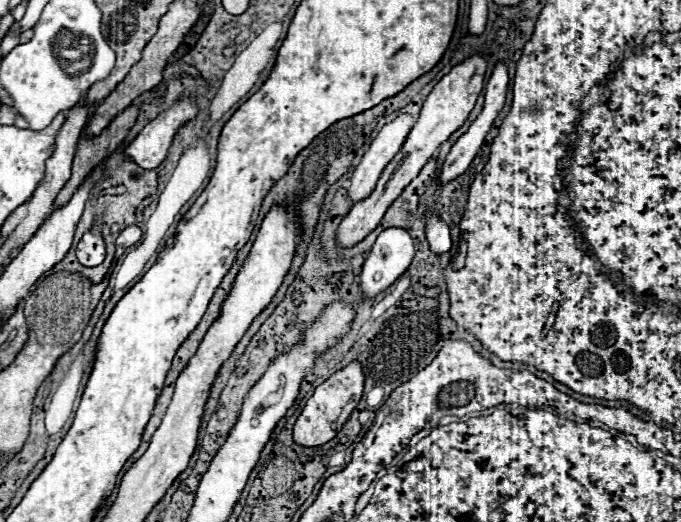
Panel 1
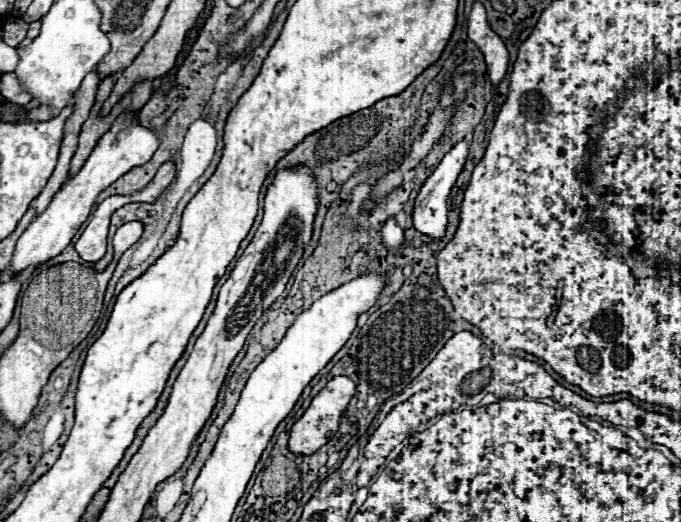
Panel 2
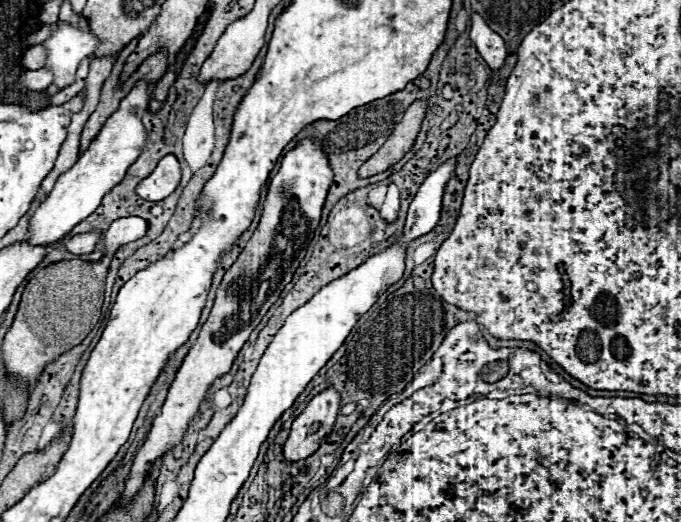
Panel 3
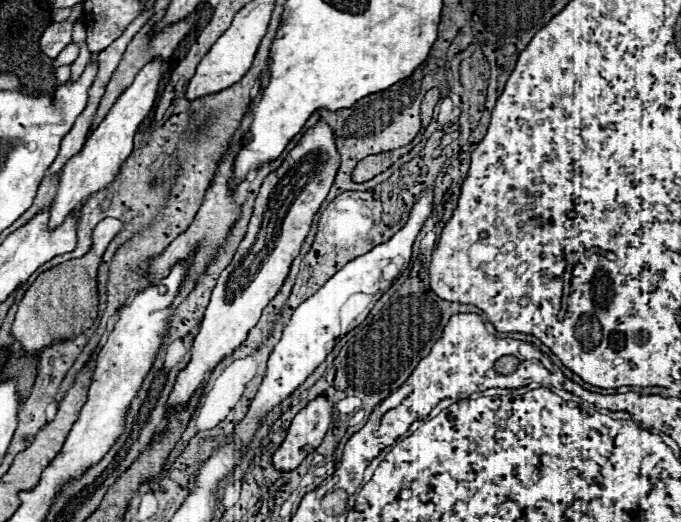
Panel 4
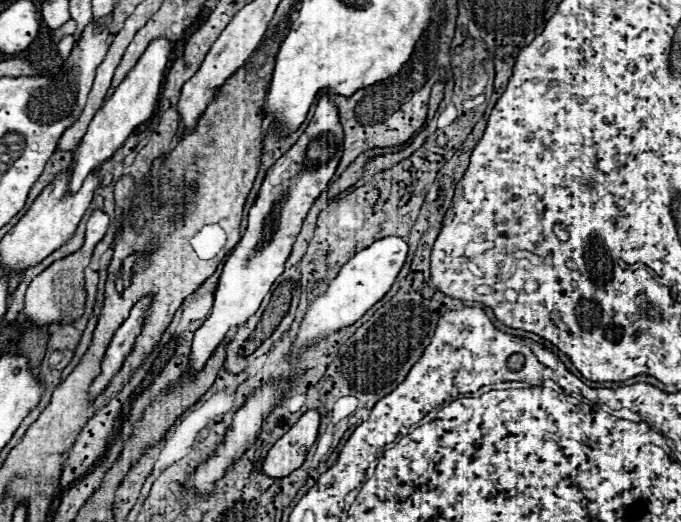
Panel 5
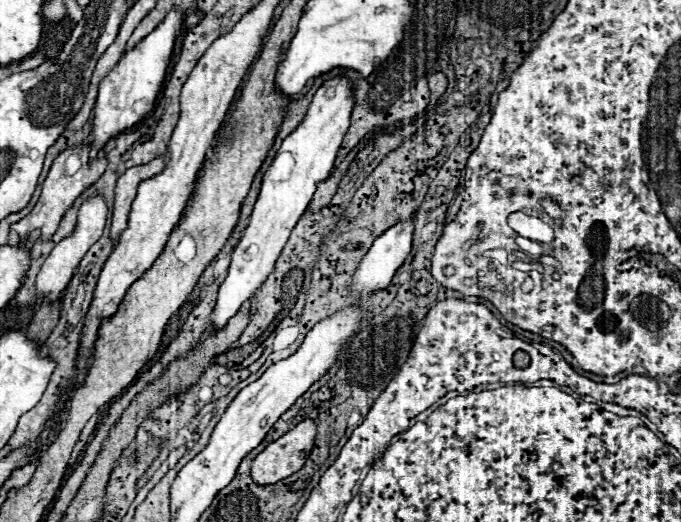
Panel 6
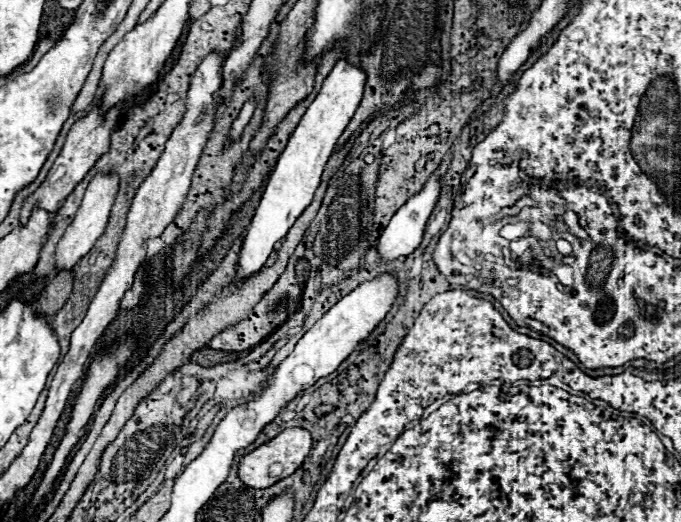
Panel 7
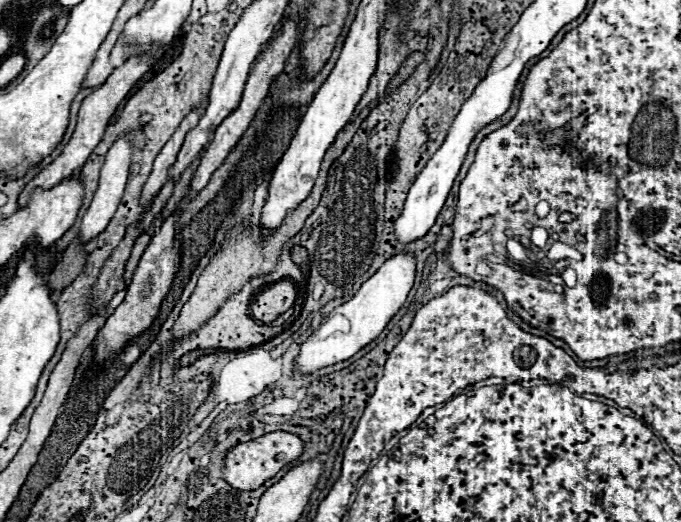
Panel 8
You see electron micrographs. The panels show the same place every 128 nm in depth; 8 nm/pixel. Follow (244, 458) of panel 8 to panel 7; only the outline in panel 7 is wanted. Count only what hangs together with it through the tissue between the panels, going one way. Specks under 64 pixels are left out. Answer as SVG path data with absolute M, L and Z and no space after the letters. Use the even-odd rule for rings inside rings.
M304 428L282 430L278 436L274 436L266 444L262 444L256 450L252 450L250 454L242 456L242 460L238 462L238 478L244 484L248 484L250 488L268 488L274 482L290 476L296 468L300 468L304 458L310 454L310 446L312 446L312 436L308 430L304 430Z

